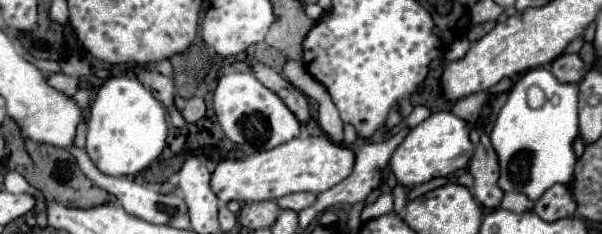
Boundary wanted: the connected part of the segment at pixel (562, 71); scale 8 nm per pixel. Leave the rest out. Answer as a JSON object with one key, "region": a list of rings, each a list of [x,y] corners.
{"region":[[[562,54],[550,64],[550,70],[560,82],[580,82],[586,74],[586,64],[578,54]]]}

